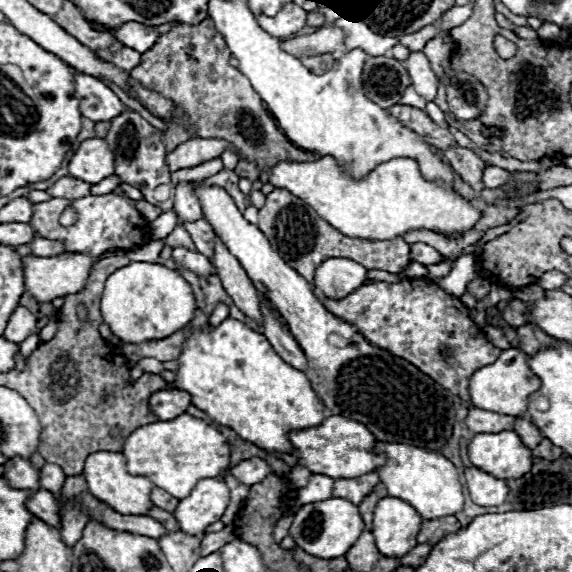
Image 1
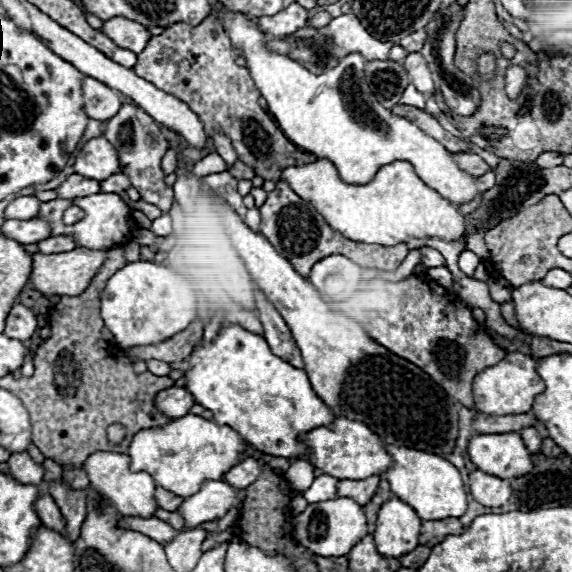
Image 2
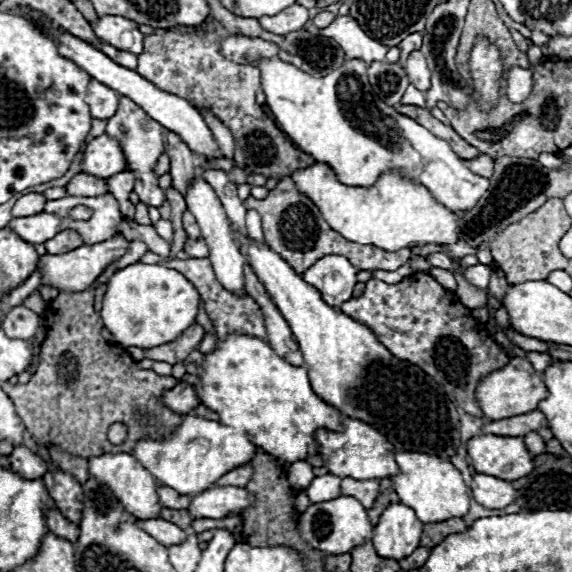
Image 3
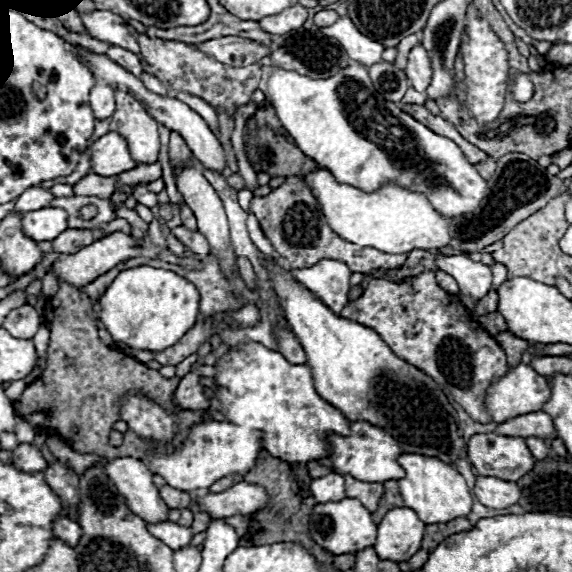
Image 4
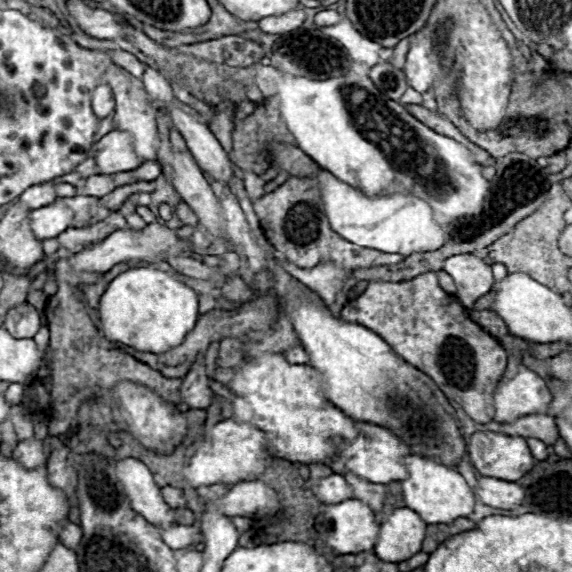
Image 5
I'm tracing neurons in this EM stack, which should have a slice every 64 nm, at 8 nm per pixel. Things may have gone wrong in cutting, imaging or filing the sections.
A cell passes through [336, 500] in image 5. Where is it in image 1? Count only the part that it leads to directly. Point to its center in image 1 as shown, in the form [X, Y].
[321, 488]

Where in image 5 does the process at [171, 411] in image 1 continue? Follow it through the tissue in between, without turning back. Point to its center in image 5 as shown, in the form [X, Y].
[197, 392]

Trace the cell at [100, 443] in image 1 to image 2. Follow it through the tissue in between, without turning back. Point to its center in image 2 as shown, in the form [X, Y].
[80, 385]

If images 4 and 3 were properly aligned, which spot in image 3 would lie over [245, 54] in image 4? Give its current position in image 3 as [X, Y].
[245, 54]

